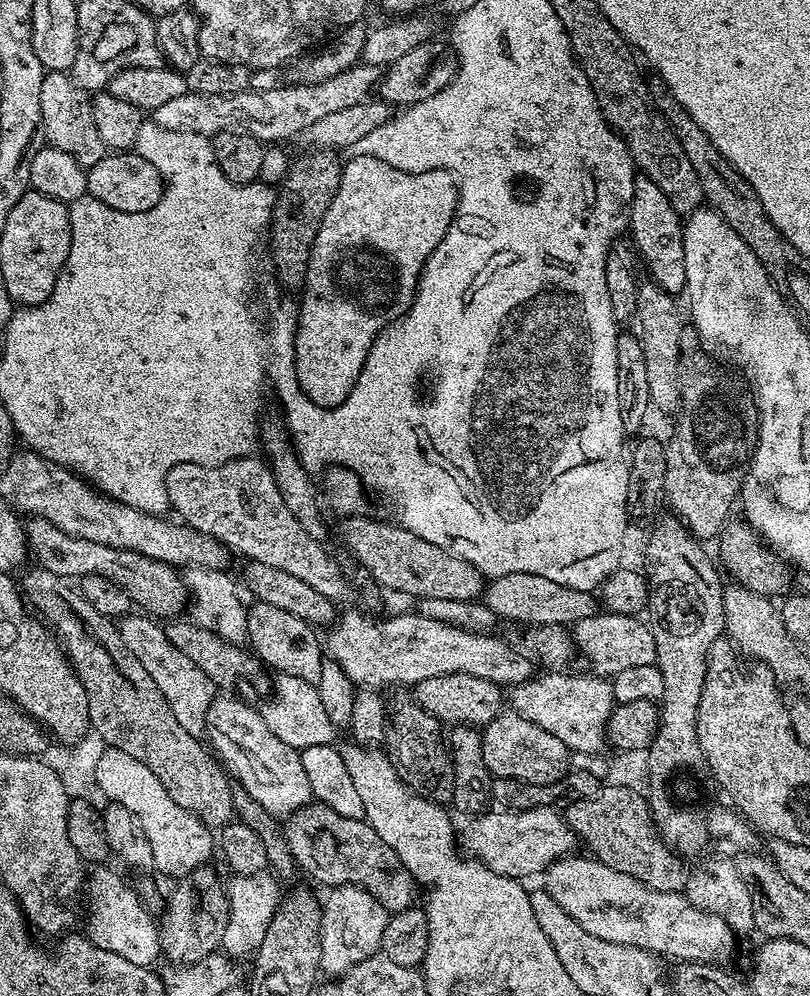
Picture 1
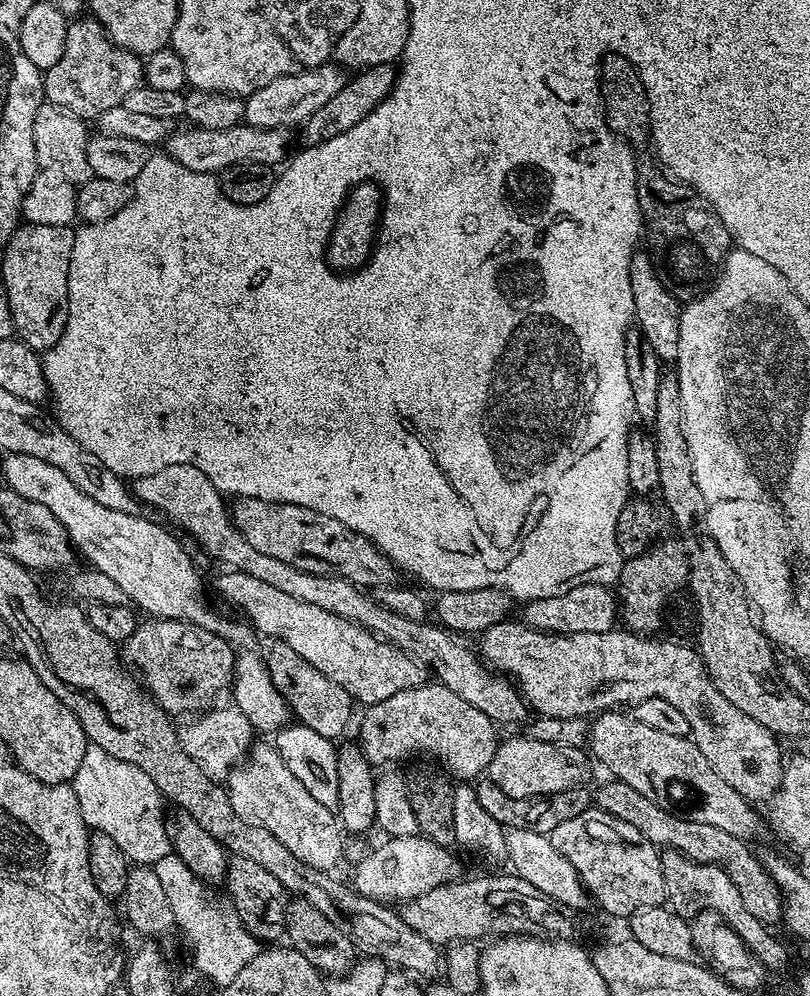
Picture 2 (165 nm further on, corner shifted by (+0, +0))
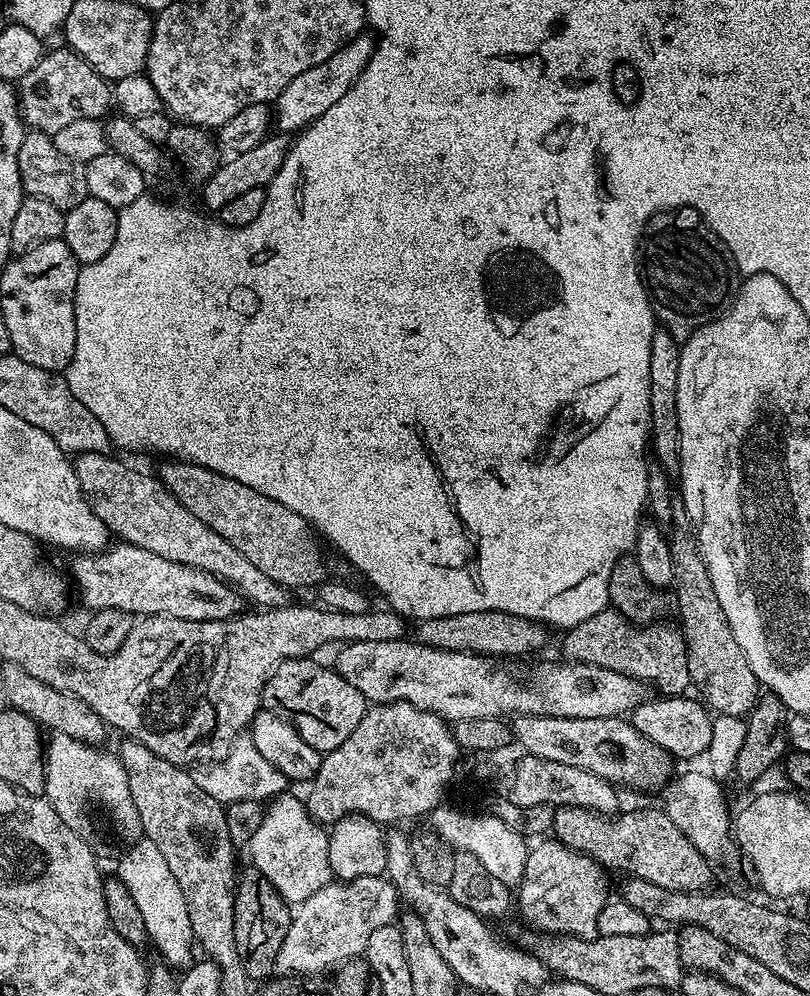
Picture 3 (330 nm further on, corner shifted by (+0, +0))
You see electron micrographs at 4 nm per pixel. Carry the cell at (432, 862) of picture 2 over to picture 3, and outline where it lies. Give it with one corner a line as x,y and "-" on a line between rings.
384,876
329,882
318,894
310,894
310,898
295,905
290,930
286,930
282,950
276,955
275,971
316,976
327,968
335,969
346,960
363,957
370,934
374,934
378,926
386,926
397,919
396,904
396,888

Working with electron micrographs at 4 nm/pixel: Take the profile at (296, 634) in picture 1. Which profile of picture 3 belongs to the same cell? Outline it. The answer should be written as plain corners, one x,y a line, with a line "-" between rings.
316,658
284,660
282,666
278,666
278,670
274,670
274,674
266,682
260,703
263,711
272,712
286,723
293,724
301,738
321,754
333,752
335,748
342,746
342,742
346,742
346,738
354,734
354,729
358,727
358,722
362,722
366,711
363,694
354,690
354,686
350,686
350,682
346,682
331,667
323,668

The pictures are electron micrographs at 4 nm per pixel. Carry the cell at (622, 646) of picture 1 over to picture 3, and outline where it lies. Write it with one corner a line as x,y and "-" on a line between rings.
406,638
390,642
355,640
337,652
334,671
361,692
365,701
373,705
412,704
449,722
503,716
623,717
646,699
646,688
640,681
593,664
548,664
523,680
491,656
431,648

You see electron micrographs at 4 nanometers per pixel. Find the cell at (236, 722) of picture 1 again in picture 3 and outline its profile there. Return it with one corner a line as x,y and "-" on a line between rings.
281,794
264,808
262,822
250,833
252,840
248,844
248,852
252,855
251,867
260,872
275,886
276,893
289,906
301,904
310,894
318,894
333,879
330,870
330,854
328,853
328,832
313,820
308,813
308,805
296,796

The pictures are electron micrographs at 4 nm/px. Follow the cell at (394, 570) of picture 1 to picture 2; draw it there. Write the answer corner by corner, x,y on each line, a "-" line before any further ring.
242,496
233,499
230,504
232,524
258,550
258,554
266,554
270,558
278,558
278,562
292,564
298,570
318,574
319,576
340,576
351,584
358,584
365,590
380,587
382,577
388,578
394,572
394,565
384,553
362,534
350,530
350,526
342,526
338,518
330,518
330,514
322,514
318,510
310,510
306,506
279,504
262,498

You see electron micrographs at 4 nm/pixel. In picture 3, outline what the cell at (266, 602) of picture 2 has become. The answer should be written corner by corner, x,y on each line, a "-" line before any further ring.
115,544
73,559
76,561
72,564
70,576
75,591
76,588
80,591
81,602
93,613
109,608
129,612
134,618
169,616
186,622
231,620
241,615
246,600
227,580
200,568
158,558
158,554
150,554
150,550
142,550
133,544

